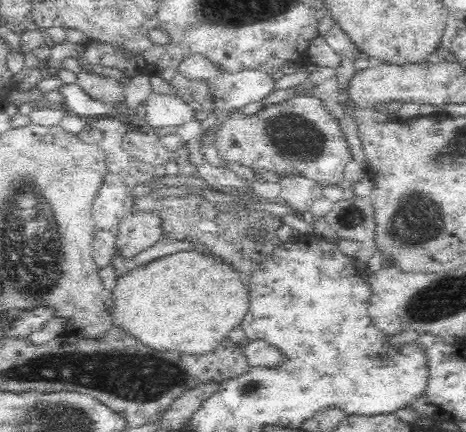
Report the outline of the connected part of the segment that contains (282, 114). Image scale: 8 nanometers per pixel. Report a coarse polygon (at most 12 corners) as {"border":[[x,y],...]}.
{"border":[[295,95],[216,131],[223,161],[336,186],[352,158],[320,98]]}

